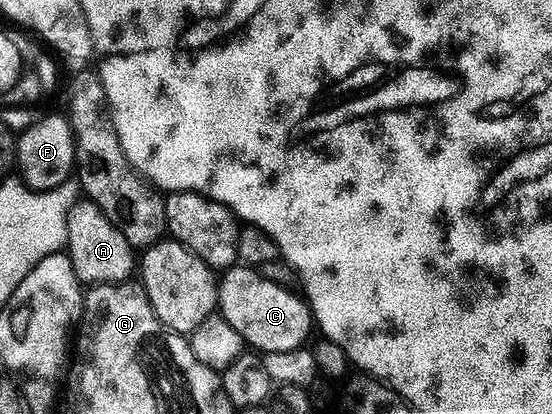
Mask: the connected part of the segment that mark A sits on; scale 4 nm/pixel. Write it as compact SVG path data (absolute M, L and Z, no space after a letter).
M81 198L74 206L70 206L70 214L66 218L66 234L68 243L66 251L74 266L74 274L81 285L122 284L133 275L138 264L138 256L130 242L126 242L126 234L106 218L106 214L94 201Z

